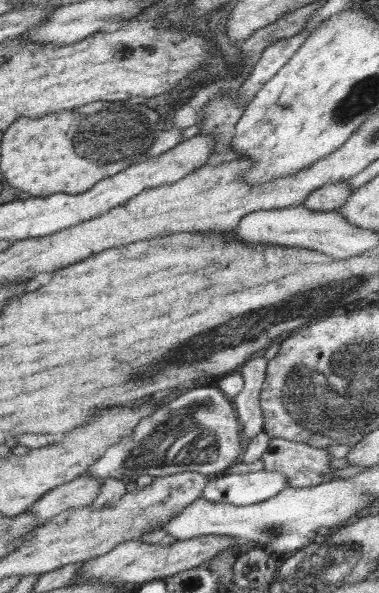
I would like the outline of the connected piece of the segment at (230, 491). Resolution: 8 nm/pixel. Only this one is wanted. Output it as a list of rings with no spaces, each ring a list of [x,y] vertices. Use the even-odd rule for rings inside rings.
[[[262,470],[210,477],[201,497],[214,503],[252,505],[274,497],[286,488],[287,479],[279,471]]]

